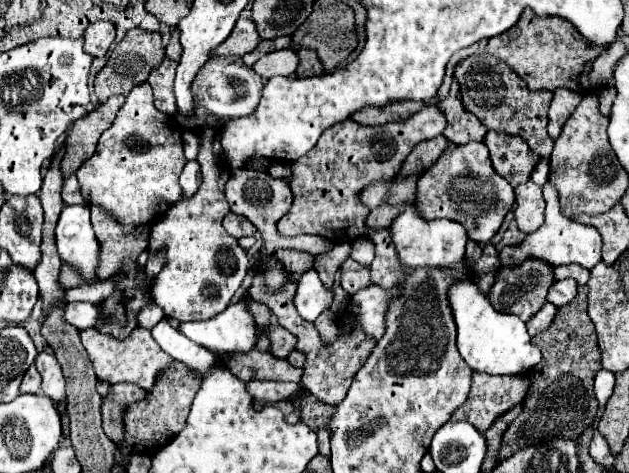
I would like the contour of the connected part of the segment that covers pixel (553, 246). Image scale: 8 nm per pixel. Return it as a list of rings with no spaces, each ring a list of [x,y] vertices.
[[[550,183],[544,185],[544,199],[546,199],[546,221],[542,229],[530,233],[520,245],[502,247],[500,251],[500,265],[514,265],[522,263],[526,257],[538,257],[542,261],[550,261],[552,265],[570,265],[578,263],[582,267],[592,269],[596,263],[600,263],[600,249],[602,249],[602,235],[592,225],[582,225],[576,221],[570,221],[562,217],[558,211],[558,193],[554,193],[554,187]]]

